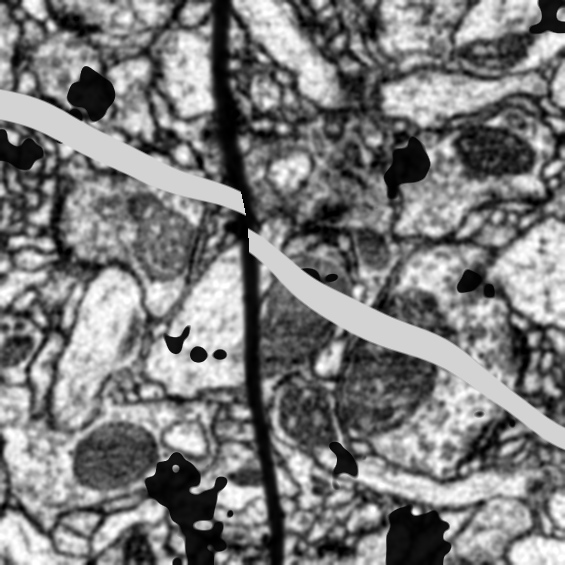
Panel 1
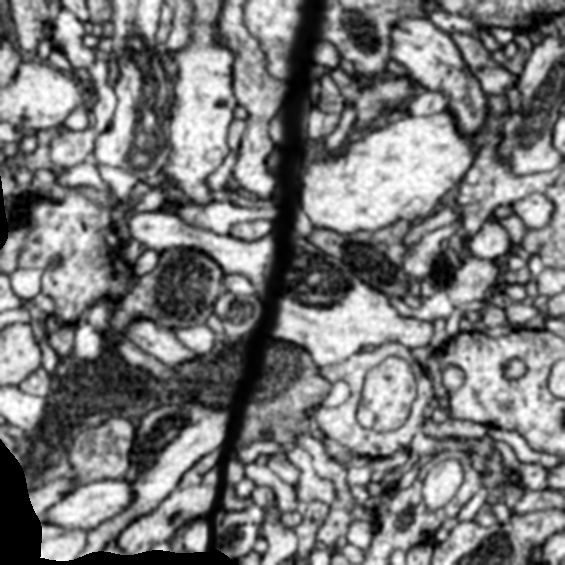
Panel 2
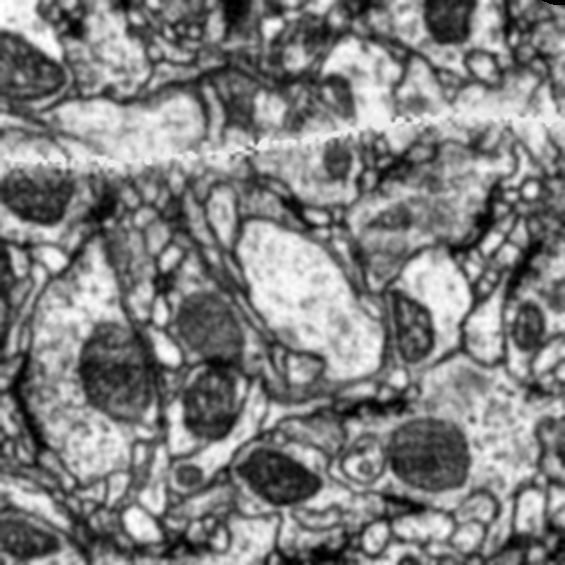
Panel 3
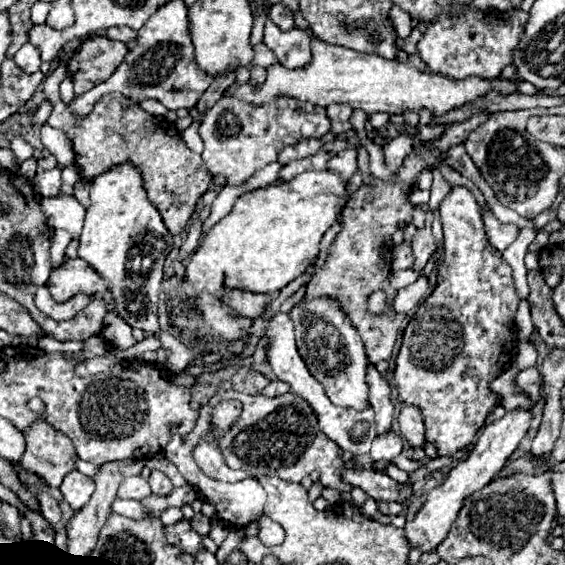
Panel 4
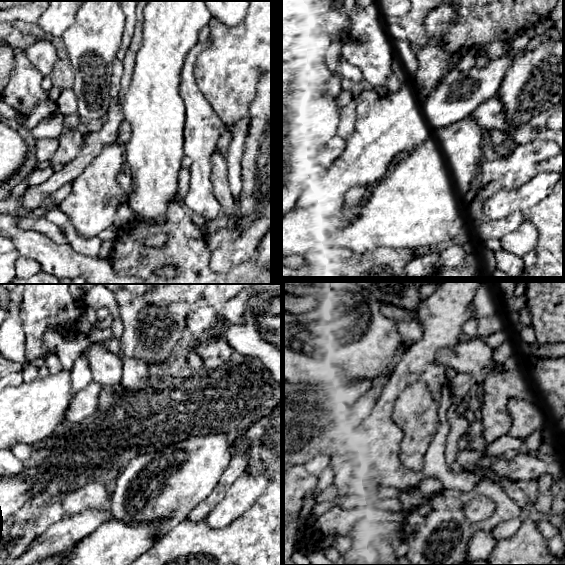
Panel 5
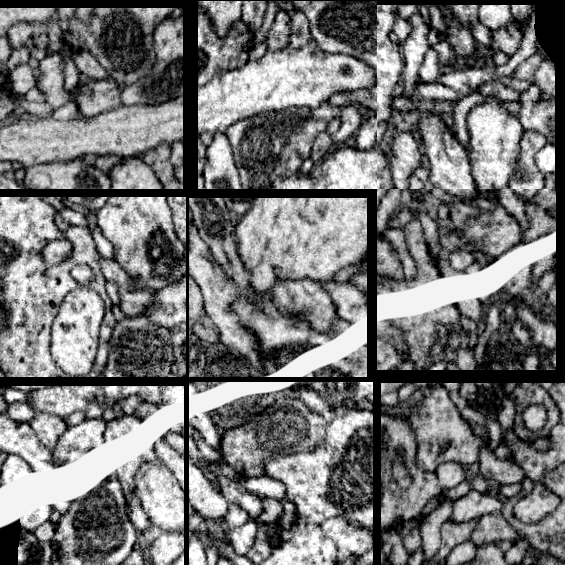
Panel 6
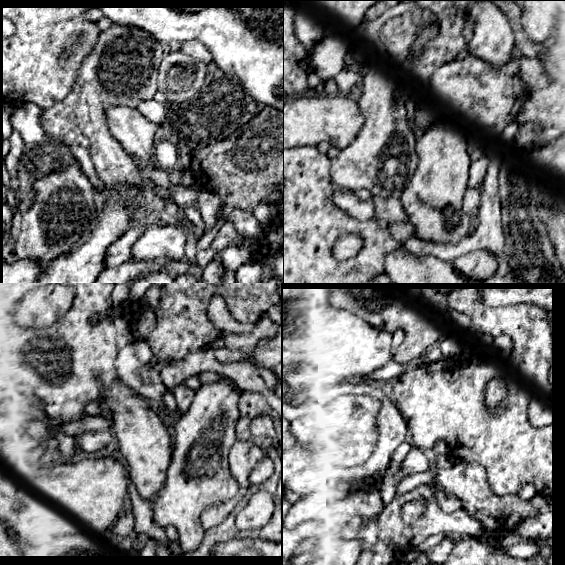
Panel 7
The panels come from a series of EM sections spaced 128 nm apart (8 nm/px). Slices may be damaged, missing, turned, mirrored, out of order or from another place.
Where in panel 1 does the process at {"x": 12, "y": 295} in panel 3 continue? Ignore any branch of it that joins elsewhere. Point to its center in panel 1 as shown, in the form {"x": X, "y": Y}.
{"x": 491, "y": 236}

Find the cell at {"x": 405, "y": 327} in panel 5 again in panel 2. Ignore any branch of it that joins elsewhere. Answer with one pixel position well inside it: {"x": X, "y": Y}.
{"x": 440, "y": 306}

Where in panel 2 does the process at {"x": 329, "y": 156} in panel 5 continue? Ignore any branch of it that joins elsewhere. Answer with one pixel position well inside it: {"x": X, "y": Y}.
{"x": 322, "y": 124}

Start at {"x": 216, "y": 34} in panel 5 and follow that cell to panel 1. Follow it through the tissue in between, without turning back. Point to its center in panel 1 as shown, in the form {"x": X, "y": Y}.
{"x": 126, "y": 82}

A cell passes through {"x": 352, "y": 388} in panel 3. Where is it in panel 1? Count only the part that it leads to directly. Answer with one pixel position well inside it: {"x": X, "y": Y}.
{"x": 227, "y": 398}

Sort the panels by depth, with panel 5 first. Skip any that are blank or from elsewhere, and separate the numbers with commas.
5, 2, 7, 6, 4, 3, 1

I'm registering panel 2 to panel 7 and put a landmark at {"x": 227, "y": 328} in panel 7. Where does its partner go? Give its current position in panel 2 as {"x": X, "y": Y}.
{"x": 548, "y": 7}

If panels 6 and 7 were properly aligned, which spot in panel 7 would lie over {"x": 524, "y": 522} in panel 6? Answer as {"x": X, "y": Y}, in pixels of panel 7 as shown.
{"x": 467, "y": 516}

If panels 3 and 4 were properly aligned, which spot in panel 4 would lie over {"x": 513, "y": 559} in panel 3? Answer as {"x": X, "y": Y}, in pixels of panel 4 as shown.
{"x": 23, "y": 508}

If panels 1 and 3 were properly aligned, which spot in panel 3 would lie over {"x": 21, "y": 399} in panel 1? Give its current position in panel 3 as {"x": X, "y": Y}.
{"x": 516, "y": 387}

